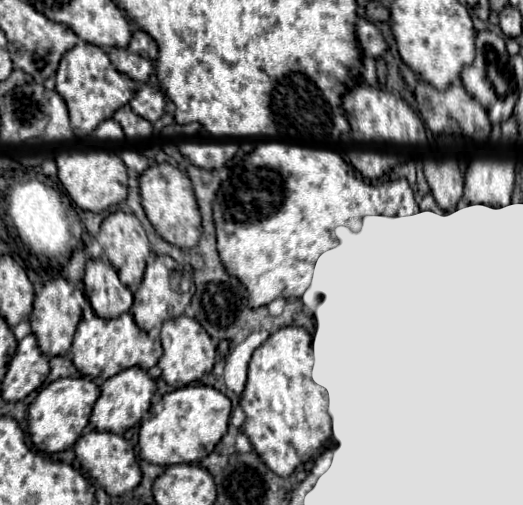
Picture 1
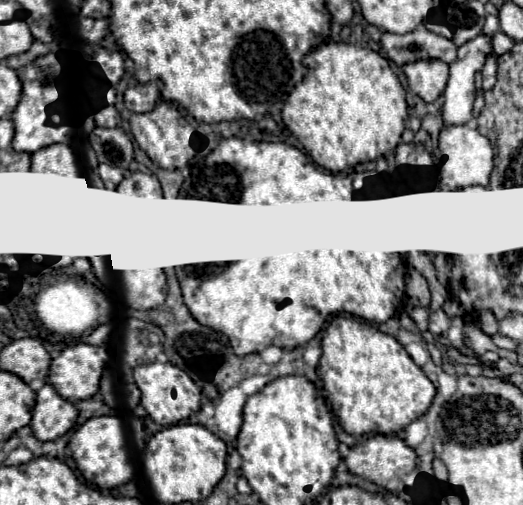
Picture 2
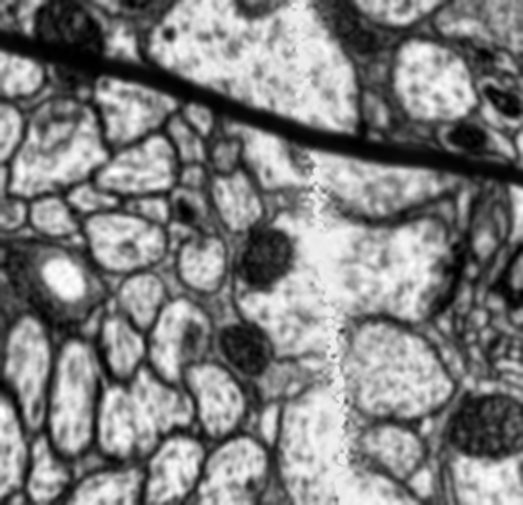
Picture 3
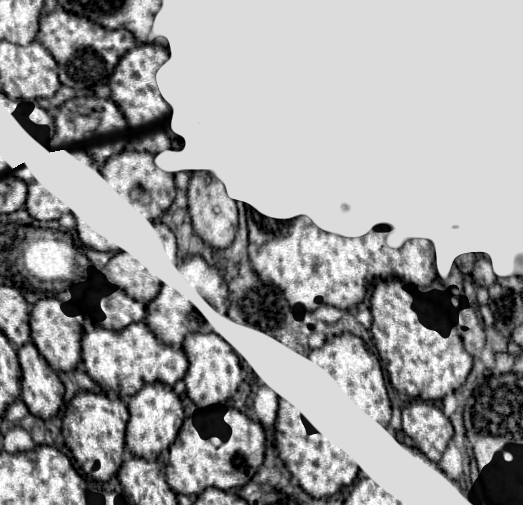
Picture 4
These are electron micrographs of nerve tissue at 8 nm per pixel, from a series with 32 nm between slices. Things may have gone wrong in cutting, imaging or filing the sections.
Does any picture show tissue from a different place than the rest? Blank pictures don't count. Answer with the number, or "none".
none

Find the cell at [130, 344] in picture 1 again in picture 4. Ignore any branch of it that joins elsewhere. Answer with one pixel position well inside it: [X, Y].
[120, 361]

